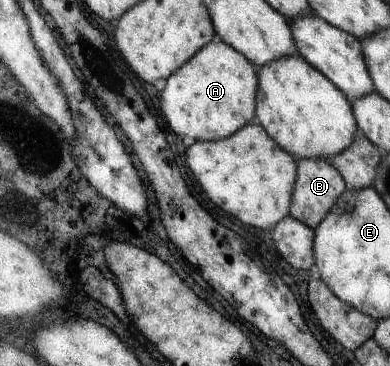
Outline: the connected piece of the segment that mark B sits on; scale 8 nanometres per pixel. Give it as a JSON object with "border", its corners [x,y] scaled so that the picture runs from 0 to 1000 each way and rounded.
{"border":[[[777,434],[762,437],[764,486],[754,514],[751,546],[744,557],[744,587],[779,607],[808,628],[854,568],[867,541],[887,525],[887,495],[877,473],[844,437]]]}

